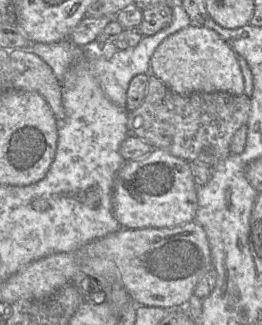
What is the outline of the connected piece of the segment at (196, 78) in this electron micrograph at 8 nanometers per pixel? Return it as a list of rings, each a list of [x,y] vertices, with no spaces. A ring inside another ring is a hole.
[[[189,26],[166,37],[150,60],[150,74],[180,95],[225,92],[244,94],[244,77],[233,49],[219,34],[205,26]]]

